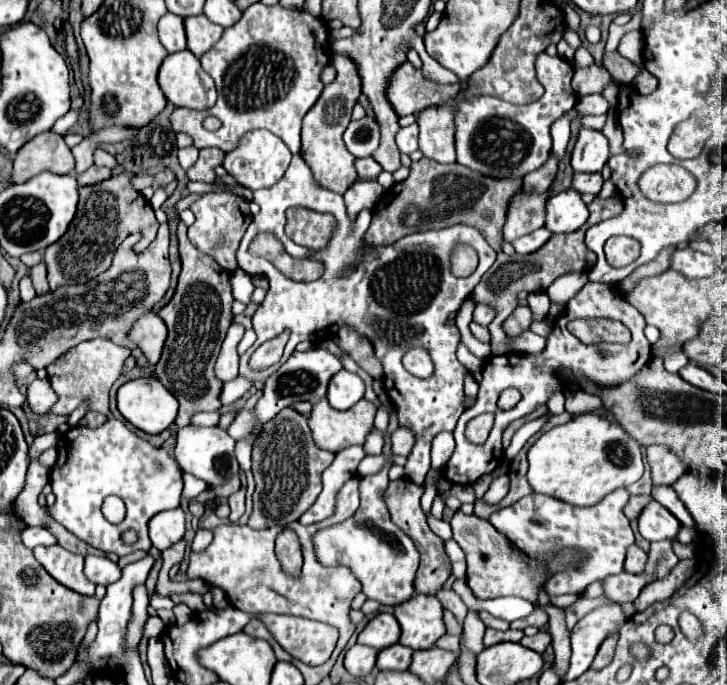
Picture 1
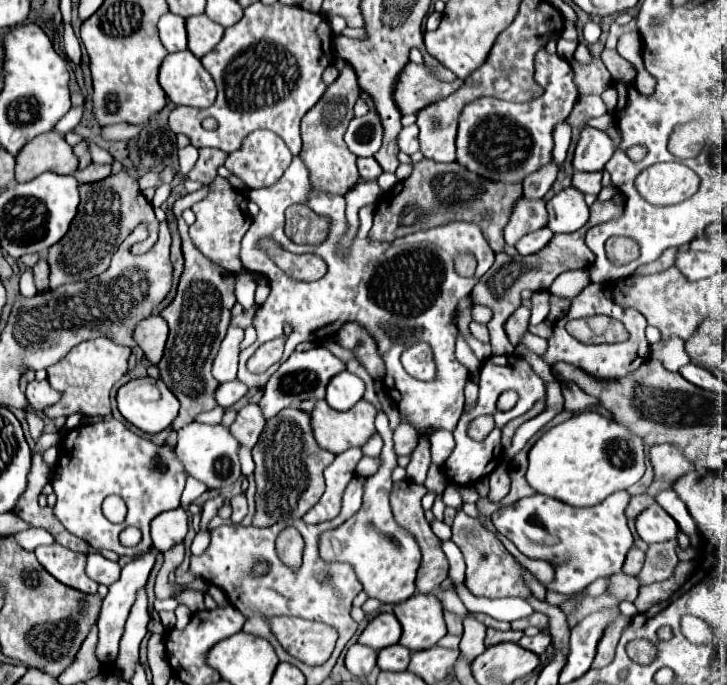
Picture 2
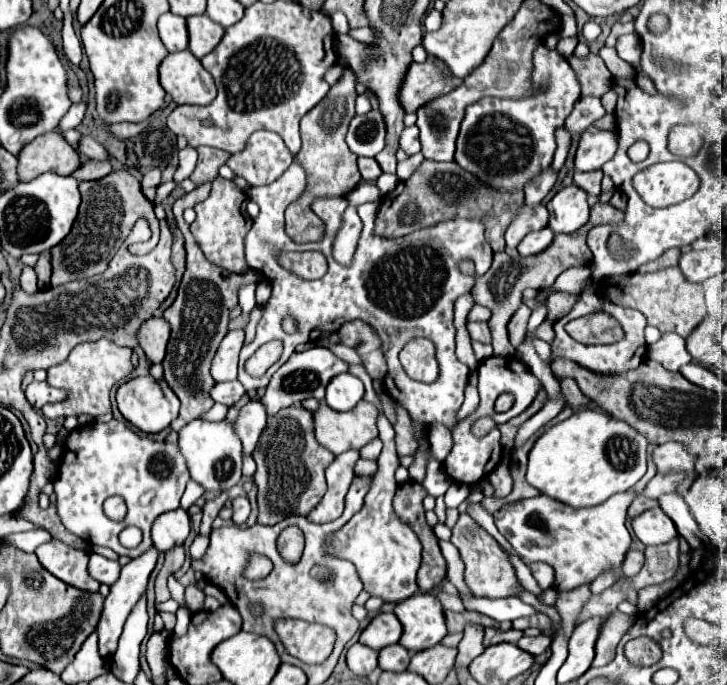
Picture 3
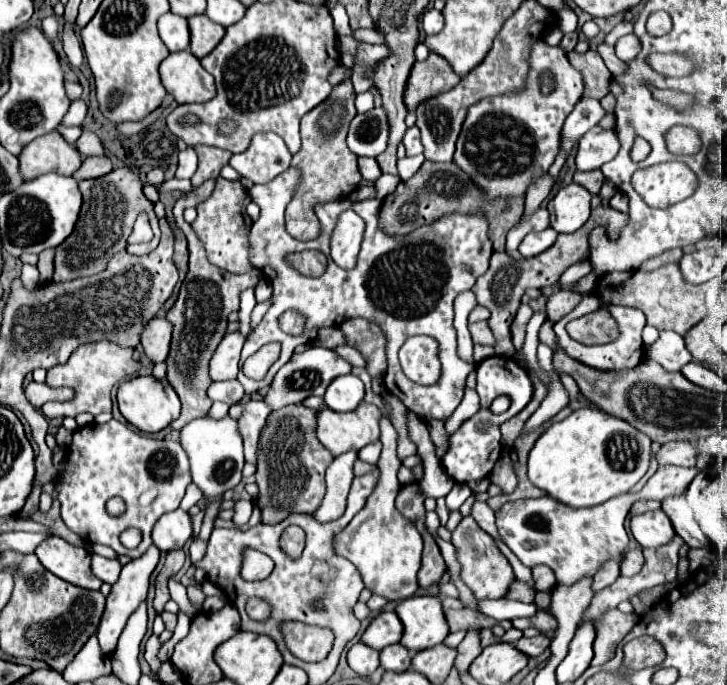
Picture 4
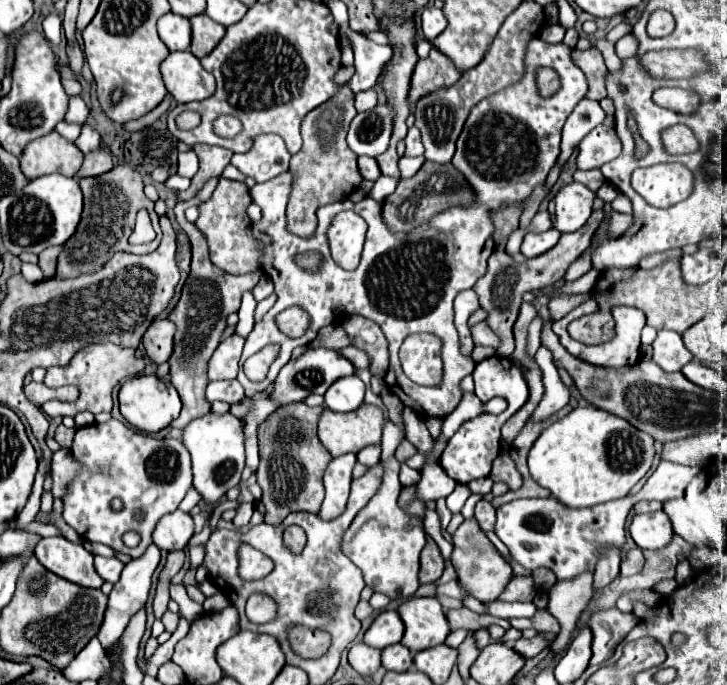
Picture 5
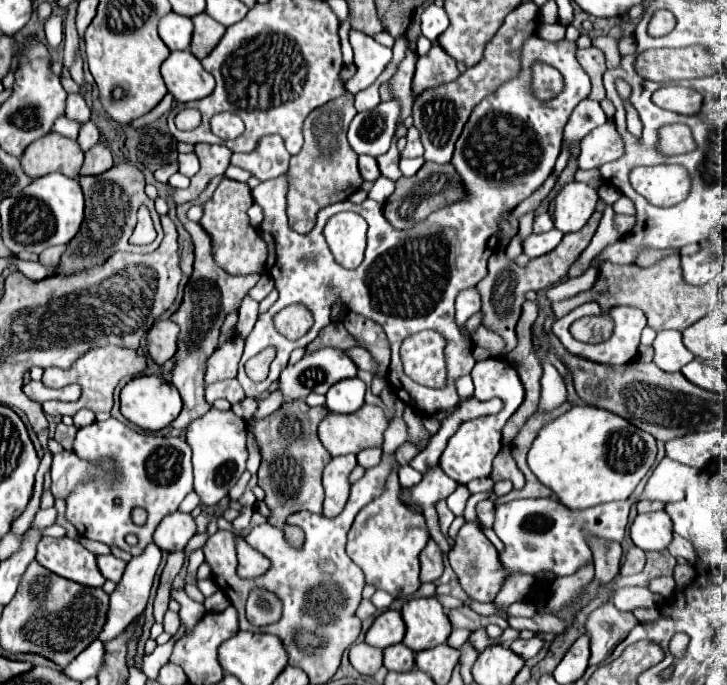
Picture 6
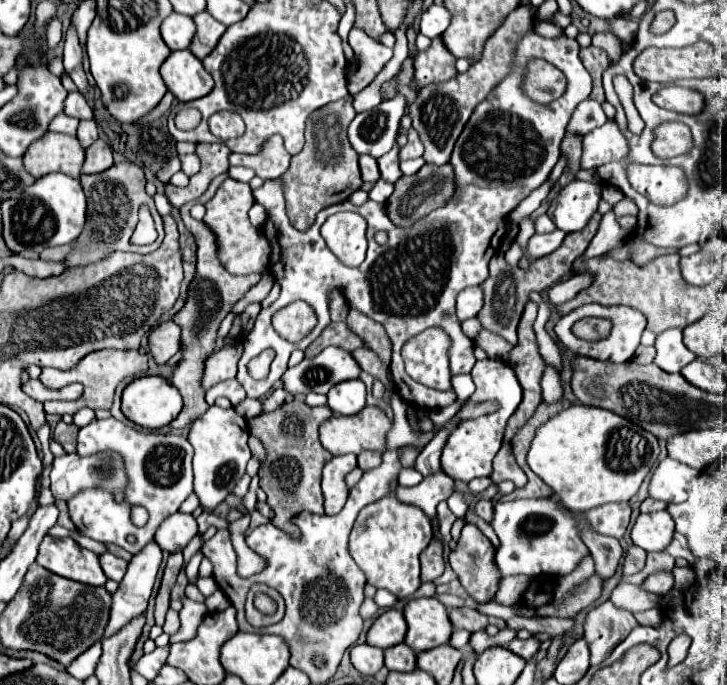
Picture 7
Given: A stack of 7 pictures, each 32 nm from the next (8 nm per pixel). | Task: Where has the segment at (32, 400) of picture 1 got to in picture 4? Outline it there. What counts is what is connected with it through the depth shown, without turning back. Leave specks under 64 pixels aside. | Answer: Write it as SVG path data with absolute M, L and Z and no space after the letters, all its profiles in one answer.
M30 382L26 386L26 398L28 402L34 406L34 408L42 408L46 402L50 400L58 400L58 402L64 402L64 400L70 400L74 396L74 392L70 388L52 388L48 384L38 384L38 382Z

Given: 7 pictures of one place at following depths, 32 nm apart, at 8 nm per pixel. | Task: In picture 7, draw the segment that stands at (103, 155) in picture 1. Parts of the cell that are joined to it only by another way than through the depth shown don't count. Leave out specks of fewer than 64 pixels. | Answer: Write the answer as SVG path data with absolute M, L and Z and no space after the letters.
M94 120L80 122L80 126L78 126L78 140L80 140L82 148L92 146L96 142L96 138L98 138L98 126L96 126L96 122Z

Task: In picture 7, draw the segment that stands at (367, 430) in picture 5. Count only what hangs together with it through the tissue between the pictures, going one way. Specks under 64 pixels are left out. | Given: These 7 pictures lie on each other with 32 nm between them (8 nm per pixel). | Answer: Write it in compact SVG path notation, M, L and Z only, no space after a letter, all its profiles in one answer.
M364 406L354 416L332 416L320 424L320 442L332 454L360 454L364 450L384 452L386 432L392 422L378 406Z

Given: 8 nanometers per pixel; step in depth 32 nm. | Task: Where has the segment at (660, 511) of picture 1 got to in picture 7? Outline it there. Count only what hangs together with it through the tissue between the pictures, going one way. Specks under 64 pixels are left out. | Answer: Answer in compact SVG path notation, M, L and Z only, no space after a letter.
M666 510L640 514L632 526L632 542L646 552L662 552L672 542L672 536L674 520Z

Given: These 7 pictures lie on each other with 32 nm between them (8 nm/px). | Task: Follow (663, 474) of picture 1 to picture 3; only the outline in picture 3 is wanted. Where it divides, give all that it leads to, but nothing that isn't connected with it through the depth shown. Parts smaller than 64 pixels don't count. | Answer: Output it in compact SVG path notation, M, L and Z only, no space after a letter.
M666 442L662 446L656 446L654 452L652 452L652 460L656 464L658 474L688 472L694 466L694 458L678 442Z

